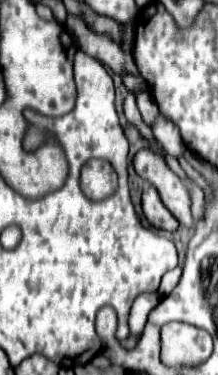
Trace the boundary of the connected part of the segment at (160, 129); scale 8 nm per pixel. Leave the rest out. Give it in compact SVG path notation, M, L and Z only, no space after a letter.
M158 113L154 123L152 123L152 133L154 137L162 143L164 151L178 157L184 153L186 145L182 143L182 137L180 137L180 131L176 129L176 125L172 121L168 121L168 117L164 117L164 113Z

